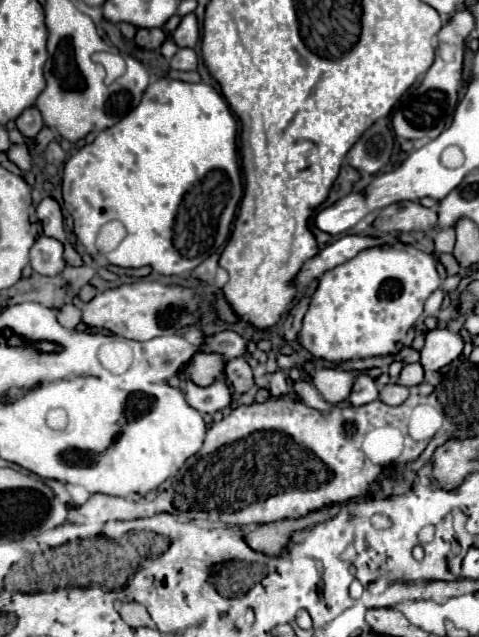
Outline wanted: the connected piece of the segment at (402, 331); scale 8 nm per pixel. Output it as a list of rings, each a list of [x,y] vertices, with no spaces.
[[[393,243],[393,245],[379,245],[357,253],[343,265],[323,273],[319,285],[311,297],[309,309],[303,317],[303,327],[299,331],[301,345],[317,359],[327,361],[345,361],[345,359],[361,359],[361,357],[375,357],[375,355],[389,355],[395,353],[397,343],[407,335],[413,323],[423,313],[425,299],[439,287],[441,279],[435,269],[435,261],[429,253],[407,245],[407,243]]]

